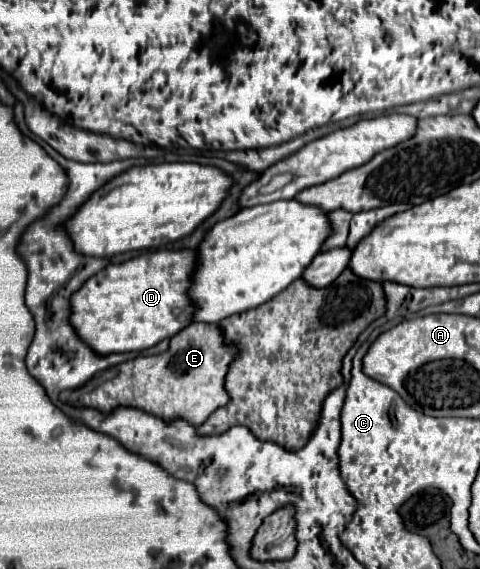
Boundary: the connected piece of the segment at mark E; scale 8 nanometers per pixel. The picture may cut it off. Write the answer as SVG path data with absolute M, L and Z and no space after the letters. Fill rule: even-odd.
M191 323L185 331L171 337L169 349L151 355L137 357L119 365L119 375L111 381L101 383L91 393L81 395L79 407L93 407L101 413L111 413L113 409L125 405L141 409L165 421L183 419L193 427L199 427L215 409L229 403L229 395L223 389L225 373L237 349L223 343L223 333L217 325Z

